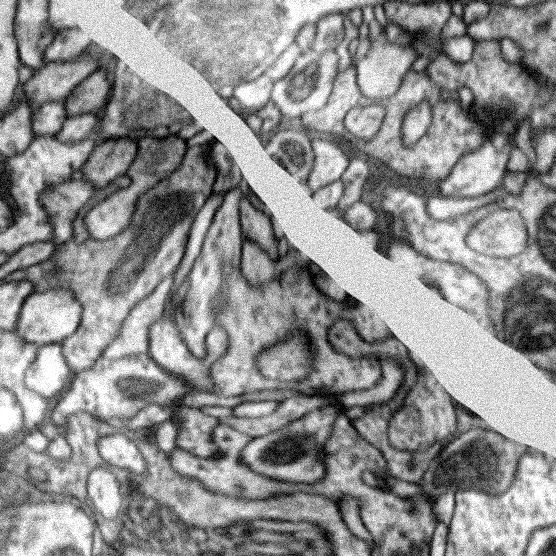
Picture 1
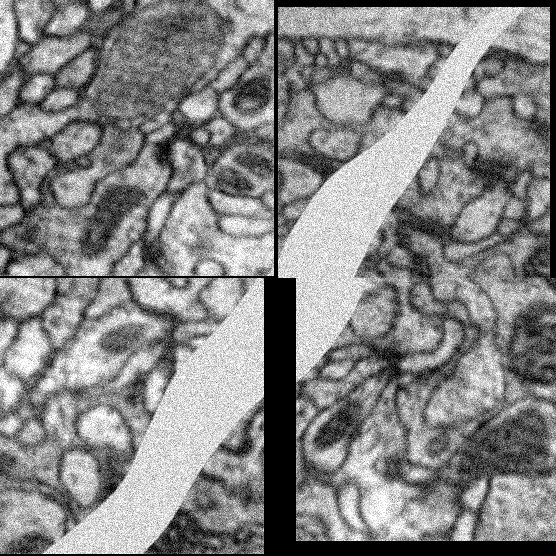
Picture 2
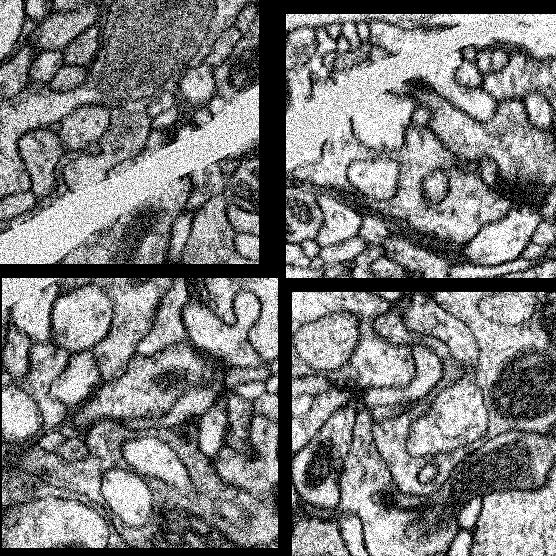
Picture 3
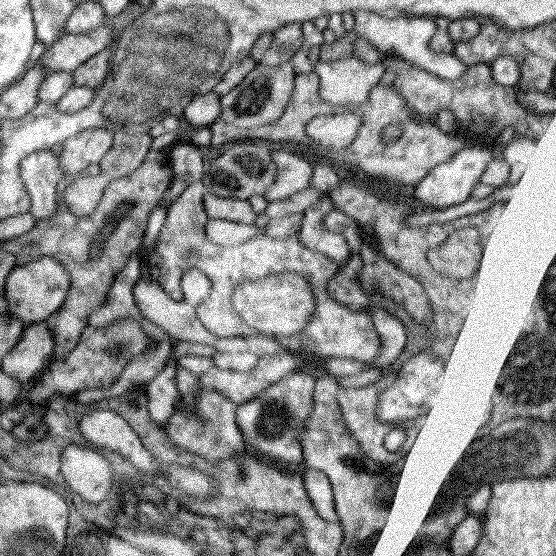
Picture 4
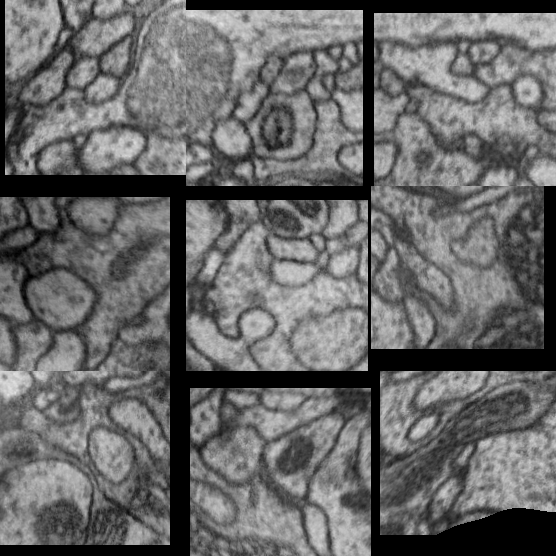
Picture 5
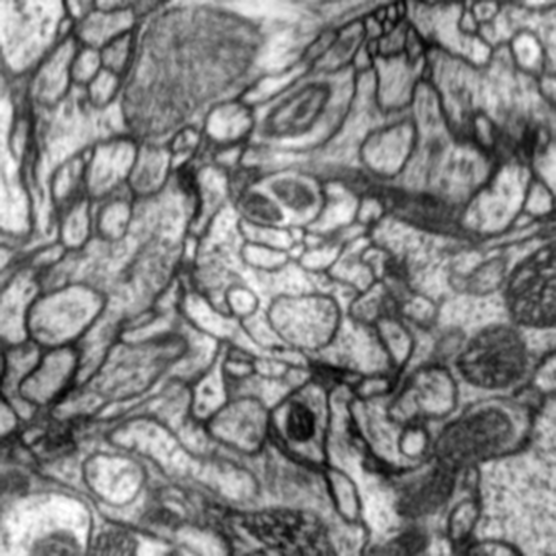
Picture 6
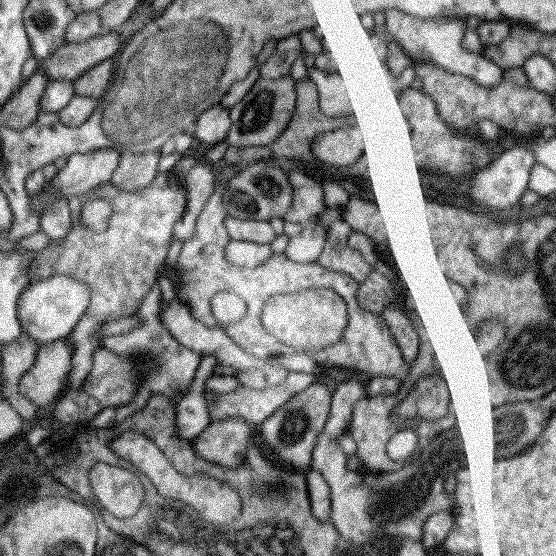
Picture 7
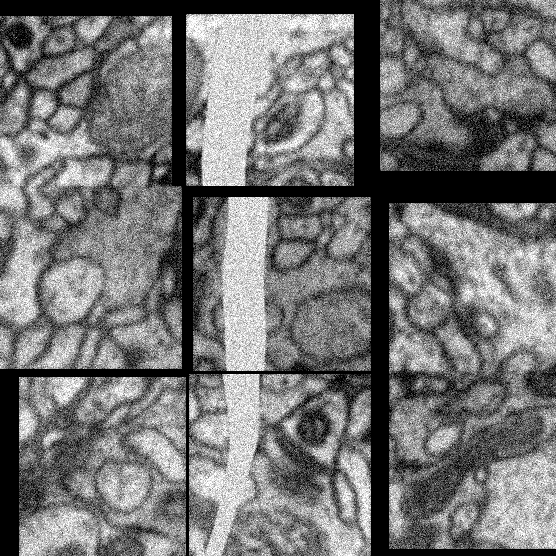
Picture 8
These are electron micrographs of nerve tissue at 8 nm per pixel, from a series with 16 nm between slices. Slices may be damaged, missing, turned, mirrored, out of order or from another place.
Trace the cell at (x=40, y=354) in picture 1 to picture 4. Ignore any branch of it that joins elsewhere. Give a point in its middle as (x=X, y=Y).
(x=34, y=352)

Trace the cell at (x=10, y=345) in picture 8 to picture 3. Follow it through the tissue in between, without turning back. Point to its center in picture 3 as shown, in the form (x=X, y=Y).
(x=15, y=358)

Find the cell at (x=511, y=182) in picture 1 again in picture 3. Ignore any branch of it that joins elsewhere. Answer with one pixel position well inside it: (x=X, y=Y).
(x=534, y=252)

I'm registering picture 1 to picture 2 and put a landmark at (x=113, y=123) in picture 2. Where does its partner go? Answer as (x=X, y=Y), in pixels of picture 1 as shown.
(x=148, y=135)

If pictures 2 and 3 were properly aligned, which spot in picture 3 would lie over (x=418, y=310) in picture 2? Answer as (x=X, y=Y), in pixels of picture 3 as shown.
(x=382, y=340)

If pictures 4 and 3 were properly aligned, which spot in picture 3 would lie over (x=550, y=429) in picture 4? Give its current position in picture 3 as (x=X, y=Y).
(x=543, y=442)

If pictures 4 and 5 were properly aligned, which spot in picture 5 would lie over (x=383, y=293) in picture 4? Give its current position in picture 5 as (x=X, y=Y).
(x=415, y=286)

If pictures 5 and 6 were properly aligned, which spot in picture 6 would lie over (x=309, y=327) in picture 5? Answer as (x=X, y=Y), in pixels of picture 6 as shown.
(x=282, y=307)

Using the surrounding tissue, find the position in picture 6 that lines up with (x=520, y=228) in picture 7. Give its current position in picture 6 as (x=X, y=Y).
(x=505, y=249)

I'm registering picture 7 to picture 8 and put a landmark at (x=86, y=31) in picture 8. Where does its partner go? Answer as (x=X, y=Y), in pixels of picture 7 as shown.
(x=112, y=15)

